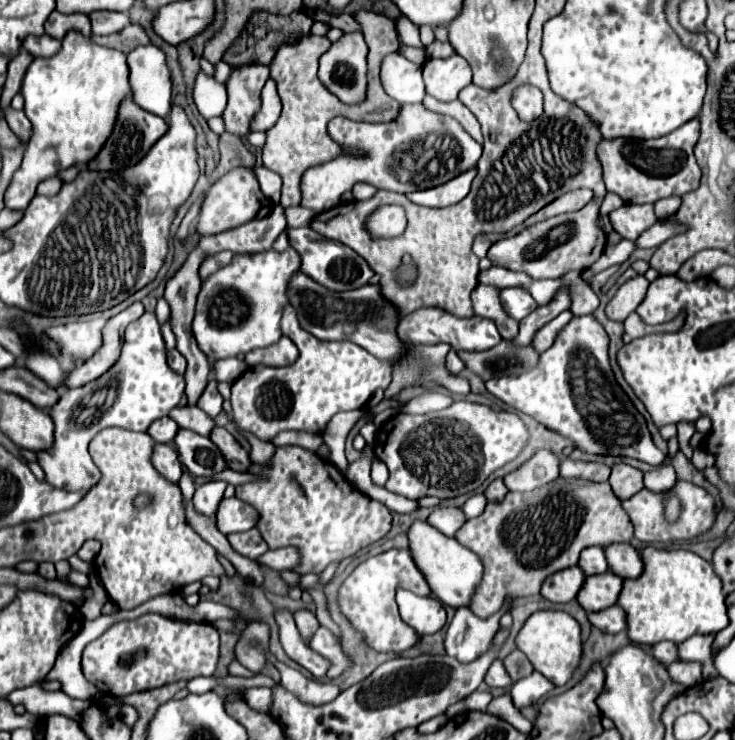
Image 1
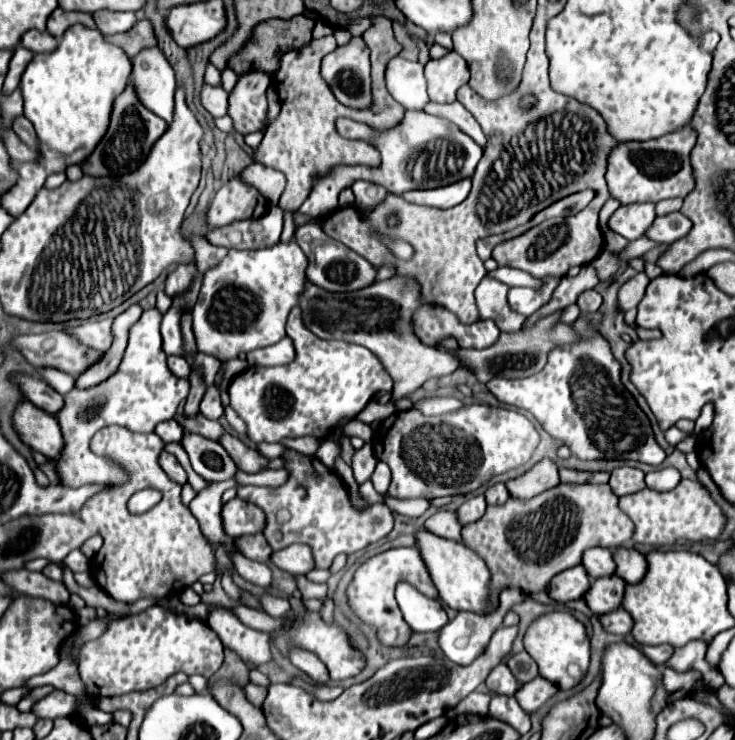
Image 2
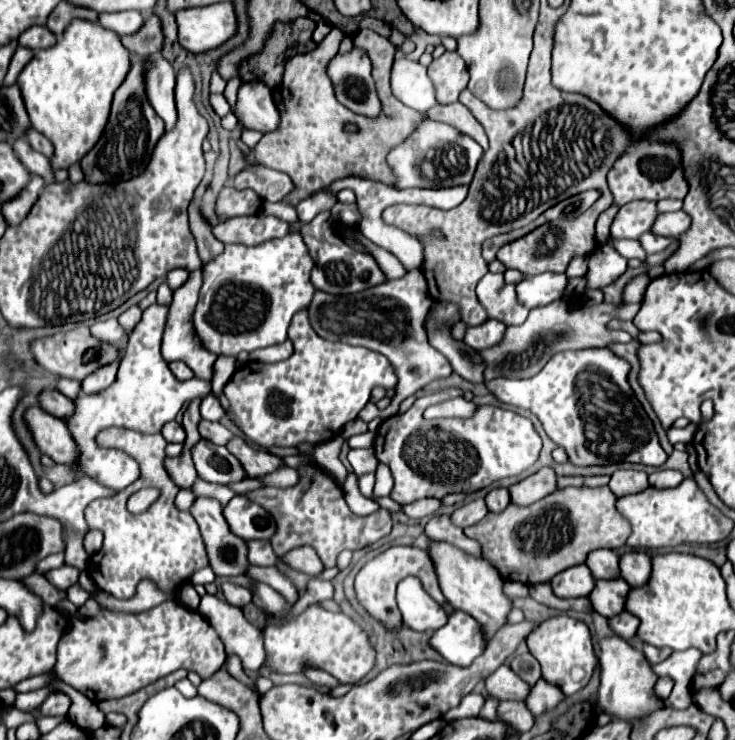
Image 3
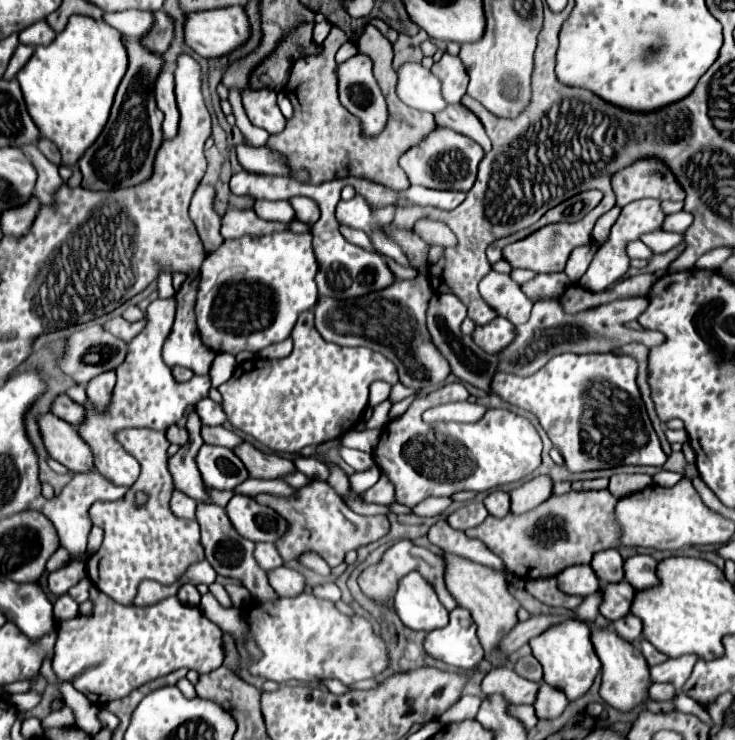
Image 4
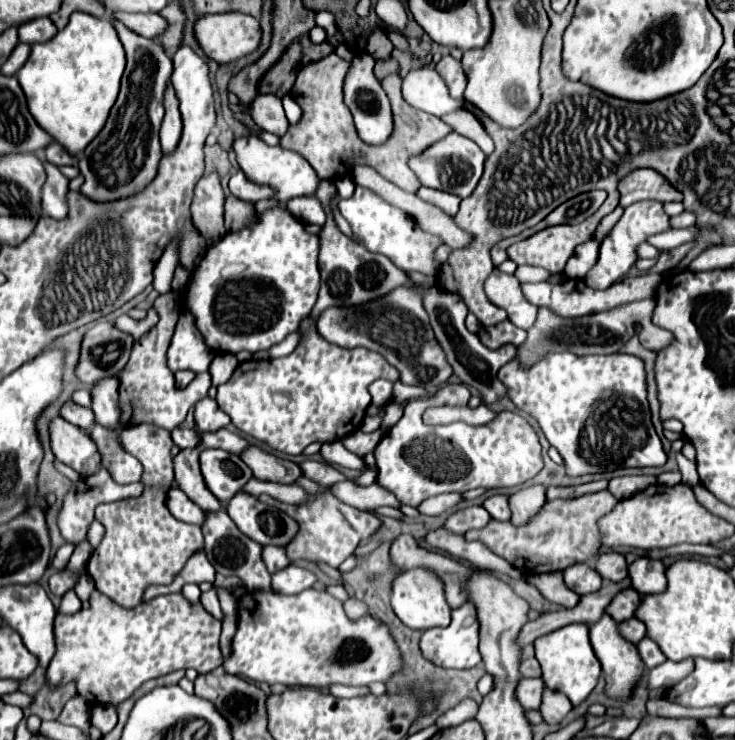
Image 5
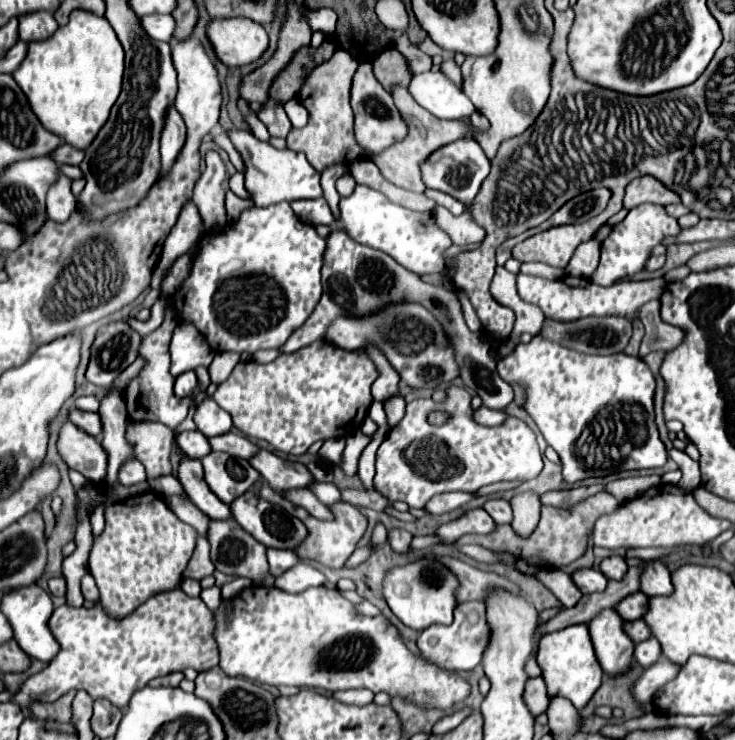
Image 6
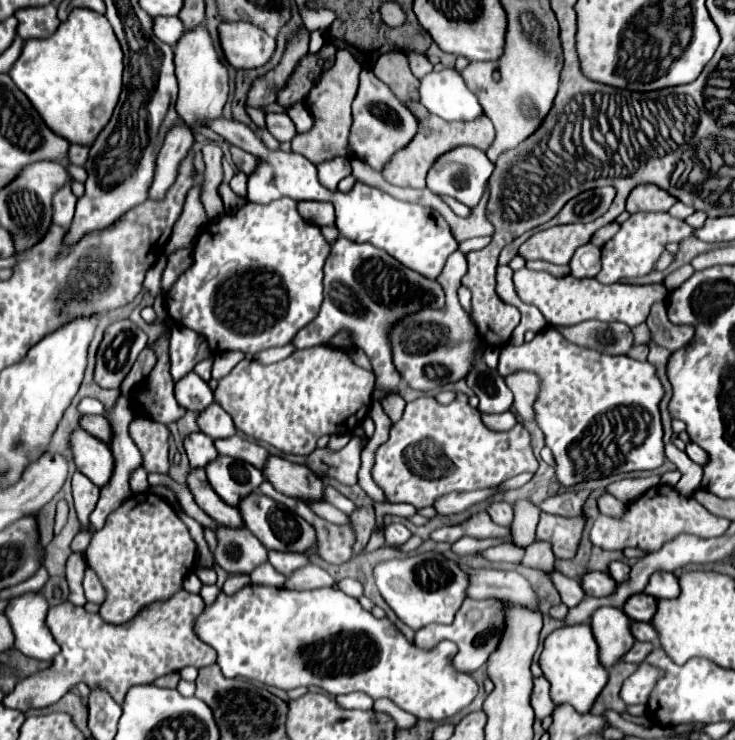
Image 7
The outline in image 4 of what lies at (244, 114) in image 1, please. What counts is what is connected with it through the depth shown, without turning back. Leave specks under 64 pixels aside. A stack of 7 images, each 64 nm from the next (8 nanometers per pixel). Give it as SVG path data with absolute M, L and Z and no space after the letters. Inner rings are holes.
M246 90L242 94L242 102L250 122L258 128L264 128L270 134L278 134L286 126L286 118L280 112L276 102L276 92L270 90Z

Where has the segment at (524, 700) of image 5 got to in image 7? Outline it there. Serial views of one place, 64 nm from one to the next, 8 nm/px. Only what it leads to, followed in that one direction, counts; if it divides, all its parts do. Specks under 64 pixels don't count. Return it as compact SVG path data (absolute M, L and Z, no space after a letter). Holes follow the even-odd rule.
M534 678L534 692L532 692L532 708L536 712L538 720L544 720L546 716L552 716L556 706L550 698L550 684L546 678Z

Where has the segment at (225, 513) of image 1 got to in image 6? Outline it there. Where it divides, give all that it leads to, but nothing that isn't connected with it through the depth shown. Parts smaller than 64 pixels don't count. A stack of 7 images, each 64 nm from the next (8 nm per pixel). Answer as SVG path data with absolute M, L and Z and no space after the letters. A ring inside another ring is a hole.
M246 492L242 496L236 498L236 502L230 504L232 514L236 518L236 522L250 532L258 542L262 542L266 548L280 548L280 550L296 550L298 544L302 544L302 540L306 540L308 536L308 528L302 524L302 520L298 520L296 516L288 514L282 506L270 504L268 500L262 500L256 492Z

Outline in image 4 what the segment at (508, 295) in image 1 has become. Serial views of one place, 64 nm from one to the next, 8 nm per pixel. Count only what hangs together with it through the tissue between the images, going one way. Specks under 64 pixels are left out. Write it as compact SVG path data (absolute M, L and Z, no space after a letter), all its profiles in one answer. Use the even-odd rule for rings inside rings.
M560 272L560 274L540 274L540 276L536 276L534 280L522 284L522 290L524 290L524 294L526 294L532 302L536 302L536 300L542 298L542 296L562 294L564 288L570 286L570 284L572 284L572 282L570 282L570 278L568 278L564 272Z

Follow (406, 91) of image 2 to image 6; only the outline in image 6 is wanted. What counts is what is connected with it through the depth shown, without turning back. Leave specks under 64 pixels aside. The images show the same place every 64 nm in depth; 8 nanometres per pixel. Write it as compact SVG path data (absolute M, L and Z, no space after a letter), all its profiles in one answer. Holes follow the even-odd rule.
M440 70L412 76L408 90L422 108L444 120L470 118L476 112L472 100L464 94L464 90Z

